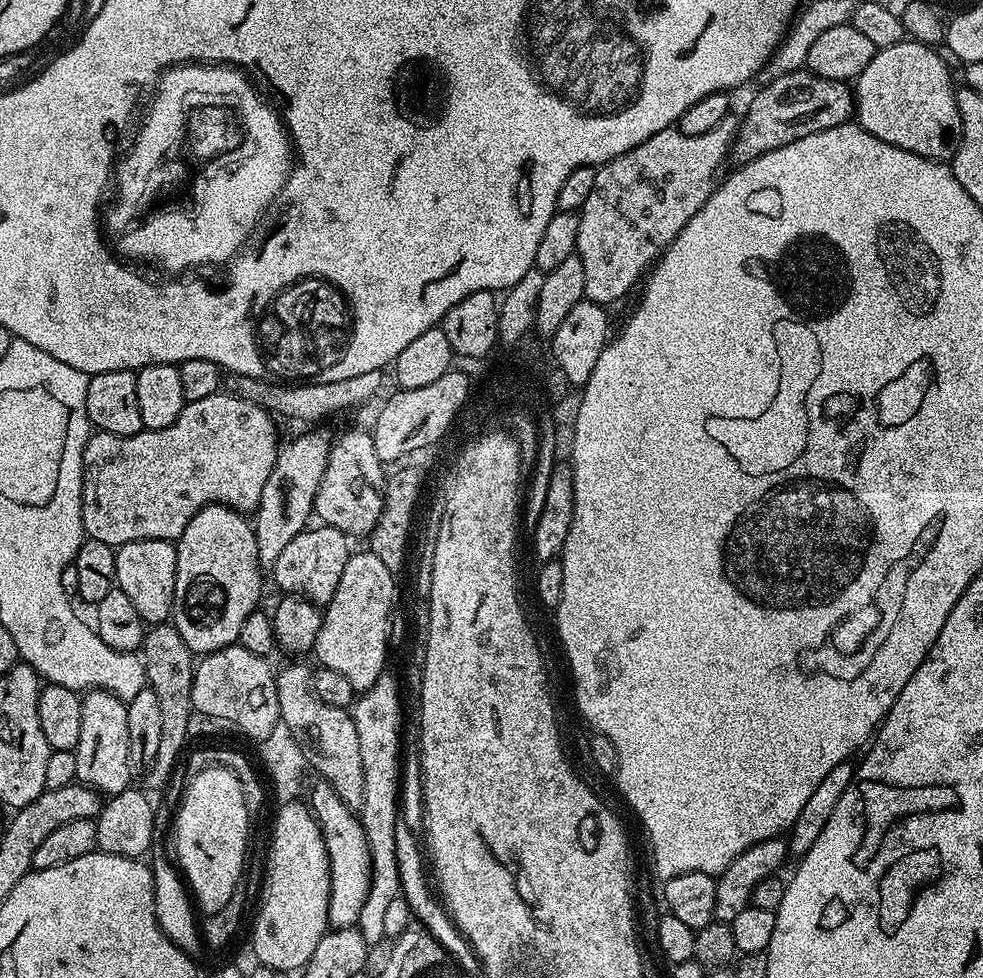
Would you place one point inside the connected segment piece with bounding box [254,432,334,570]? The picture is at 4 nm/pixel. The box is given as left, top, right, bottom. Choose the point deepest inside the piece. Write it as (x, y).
(288, 500)

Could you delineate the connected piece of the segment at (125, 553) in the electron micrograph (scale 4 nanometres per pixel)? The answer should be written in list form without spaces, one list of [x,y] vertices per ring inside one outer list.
[[[131,540],[116,548],[116,587],[126,593],[145,625],[163,624],[171,617],[176,577],[176,545],[170,540]]]

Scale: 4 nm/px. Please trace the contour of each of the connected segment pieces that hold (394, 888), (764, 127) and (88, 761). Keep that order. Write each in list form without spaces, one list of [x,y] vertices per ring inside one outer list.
[[[391,674],[378,678],[378,682],[366,692],[359,693],[351,709],[354,730],[358,730],[358,742],[362,750],[364,771],[364,801],[358,809],[360,824],[364,827],[372,859],[372,882],[366,906],[360,915],[360,933],[370,946],[385,939],[386,909],[390,901],[401,895],[398,874],[397,851],[394,848],[394,828],[401,819],[402,733],[400,734],[400,684]]]
[[[807,70],[788,72],[777,80],[772,80],[752,101],[744,112],[744,120],[738,124],[738,139],[734,144],[734,160],[737,165],[749,164],[754,158],[766,154],[770,150],[778,150],[790,142],[798,142],[798,138],[806,138],[806,134],[818,134],[822,130],[830,130],[839,124],[849,123],[854,116],[854,92],[843,80],[822,78]]]
[[[90,688],[82,696],[82,734],[78,734],[76,778],[95,788],[105,797],[116,796],[133,783],[134,773],[128,762],[130,729],[126,722],[127,703],[104,688]]]

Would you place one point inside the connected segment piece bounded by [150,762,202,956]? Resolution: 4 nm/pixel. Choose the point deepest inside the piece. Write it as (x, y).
(174, 908)

